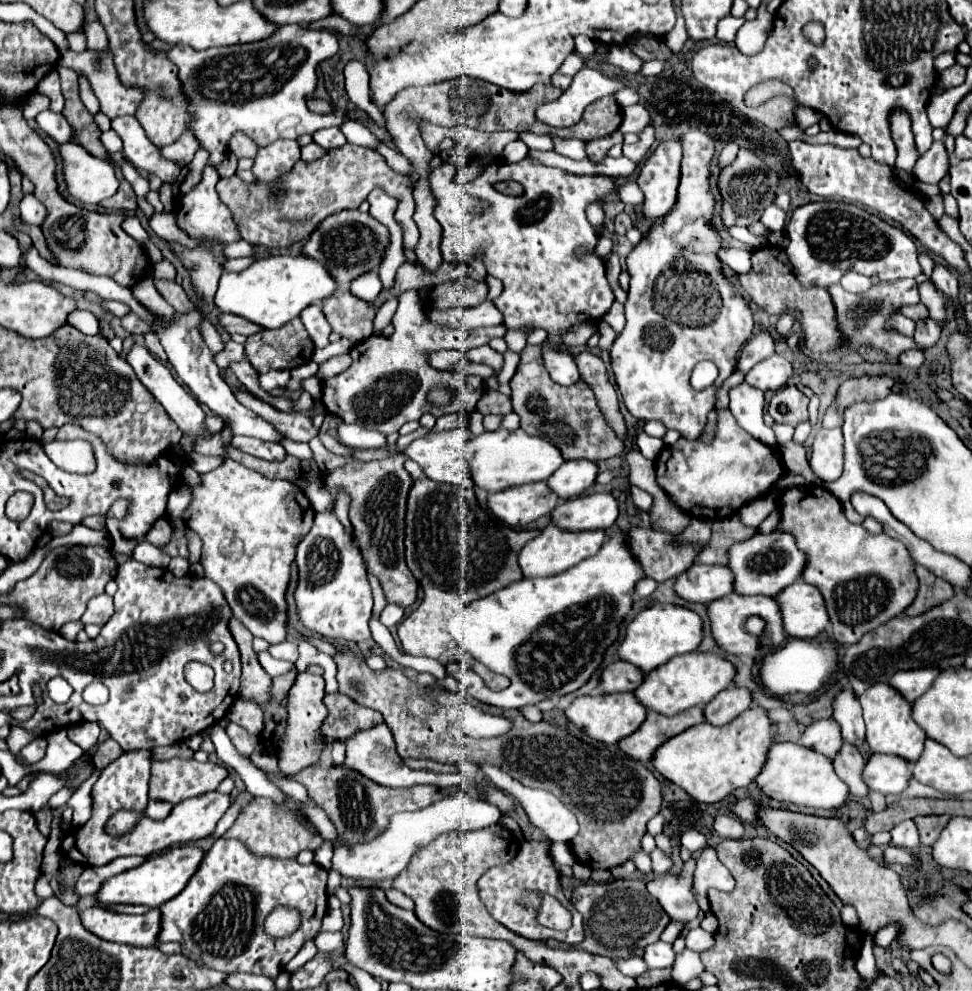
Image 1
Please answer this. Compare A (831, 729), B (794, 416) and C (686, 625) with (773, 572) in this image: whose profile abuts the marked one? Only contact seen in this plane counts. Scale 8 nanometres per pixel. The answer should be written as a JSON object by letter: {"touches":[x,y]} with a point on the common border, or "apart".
{"A":"apart","B":"apart","C":"apart"}

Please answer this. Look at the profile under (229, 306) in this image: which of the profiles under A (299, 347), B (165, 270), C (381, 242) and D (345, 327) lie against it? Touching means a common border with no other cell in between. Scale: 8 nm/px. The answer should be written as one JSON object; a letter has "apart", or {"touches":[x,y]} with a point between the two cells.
{"A":{"touches":[283,325]},"B":"apart","C":{"touches":[322,265]},"D":{"touches":[331,296]}}

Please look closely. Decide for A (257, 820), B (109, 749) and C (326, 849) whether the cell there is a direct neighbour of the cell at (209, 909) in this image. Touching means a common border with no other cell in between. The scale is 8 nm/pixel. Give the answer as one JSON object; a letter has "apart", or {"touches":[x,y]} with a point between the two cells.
{"A":{"touches":[257,853]},"B":"apart","C":{"touches":[321,866]}}

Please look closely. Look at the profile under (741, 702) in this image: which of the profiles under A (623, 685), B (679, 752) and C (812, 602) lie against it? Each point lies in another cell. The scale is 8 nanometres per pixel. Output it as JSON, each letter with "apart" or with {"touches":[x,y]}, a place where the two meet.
{"A":"apart","B":{"touches":[729,721]},"C":"apart"}

